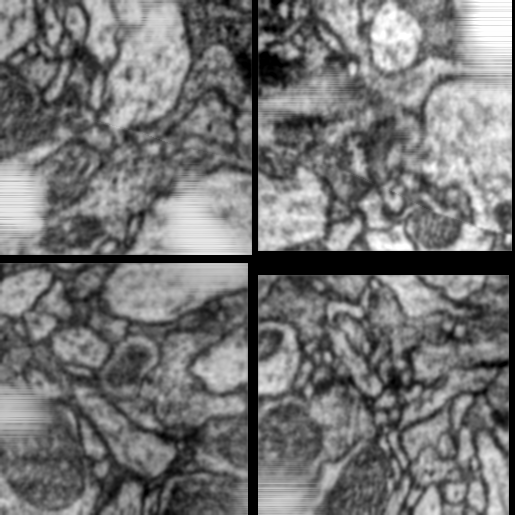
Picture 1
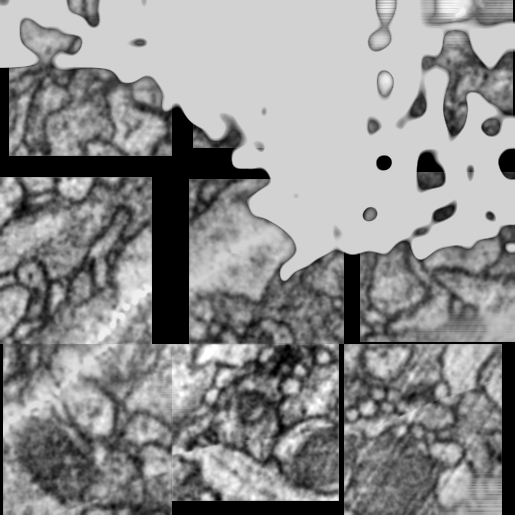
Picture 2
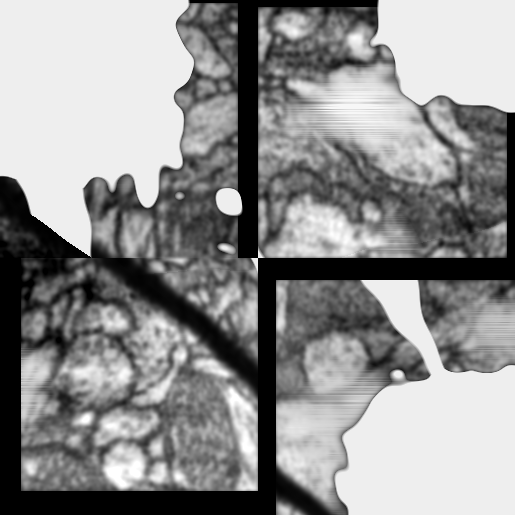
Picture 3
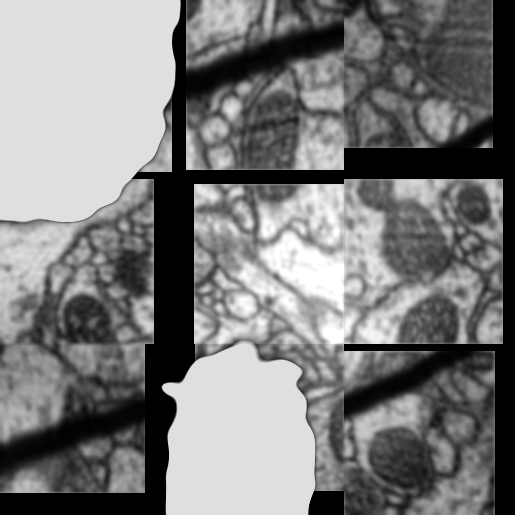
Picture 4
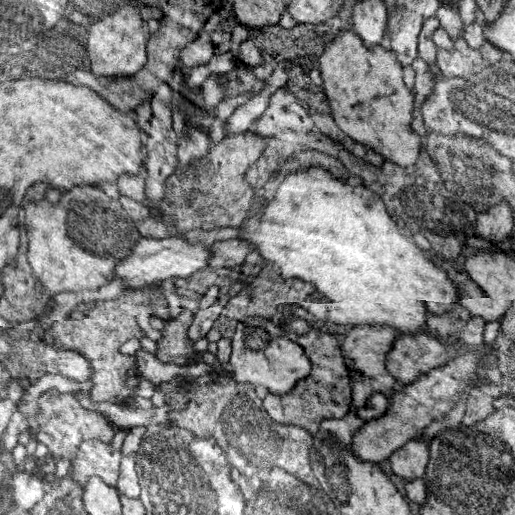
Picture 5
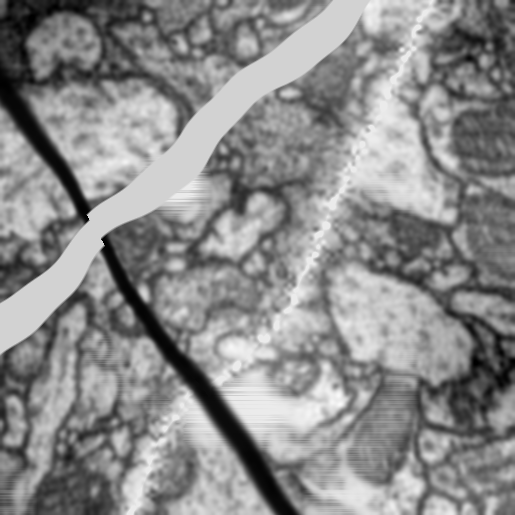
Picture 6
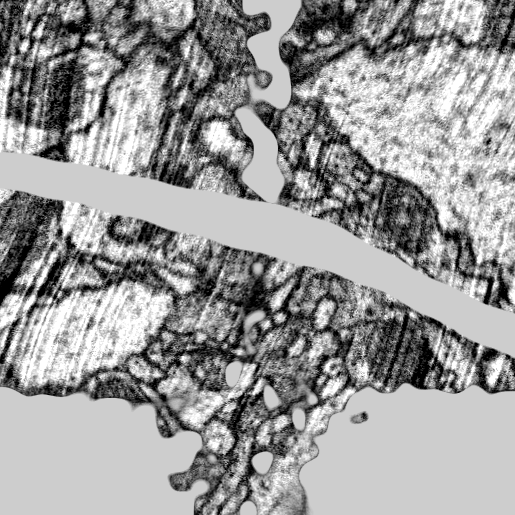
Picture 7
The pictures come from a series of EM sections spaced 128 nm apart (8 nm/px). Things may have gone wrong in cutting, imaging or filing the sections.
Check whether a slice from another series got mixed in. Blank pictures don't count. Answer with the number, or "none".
4

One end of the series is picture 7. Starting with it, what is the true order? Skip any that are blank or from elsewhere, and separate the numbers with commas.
7, 6, 3, 5, 1, 2

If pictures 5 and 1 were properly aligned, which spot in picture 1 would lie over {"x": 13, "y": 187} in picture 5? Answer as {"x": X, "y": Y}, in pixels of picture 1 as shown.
{"x": 478, "y": 199}

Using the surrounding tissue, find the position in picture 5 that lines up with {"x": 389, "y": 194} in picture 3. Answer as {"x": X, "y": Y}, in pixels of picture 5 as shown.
{"x": 378, "y": 174}

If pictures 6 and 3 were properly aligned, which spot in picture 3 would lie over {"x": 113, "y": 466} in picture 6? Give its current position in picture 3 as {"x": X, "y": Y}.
{"x": 105, "y": 442}

